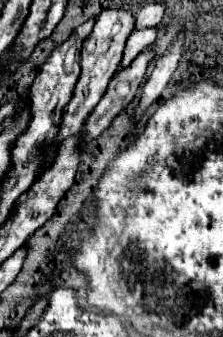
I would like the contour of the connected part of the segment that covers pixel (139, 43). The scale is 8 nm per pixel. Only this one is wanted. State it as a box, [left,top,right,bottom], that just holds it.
[116,28,156,72]

